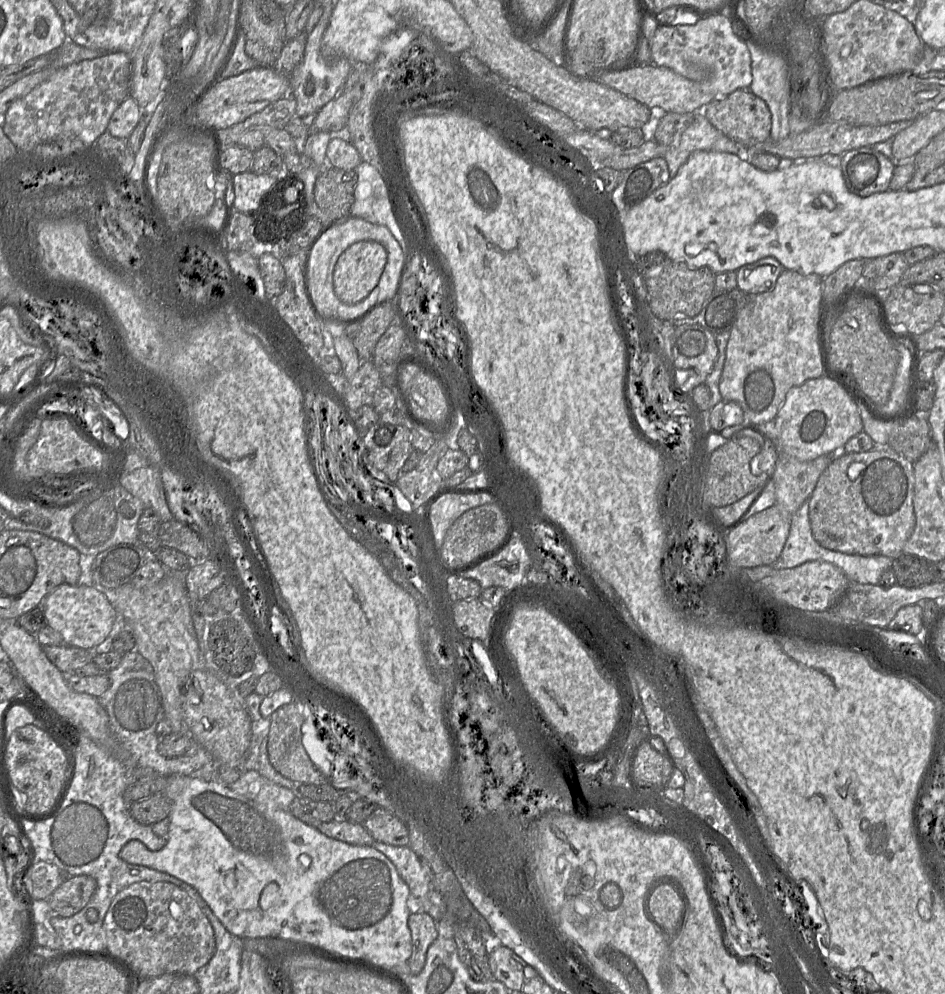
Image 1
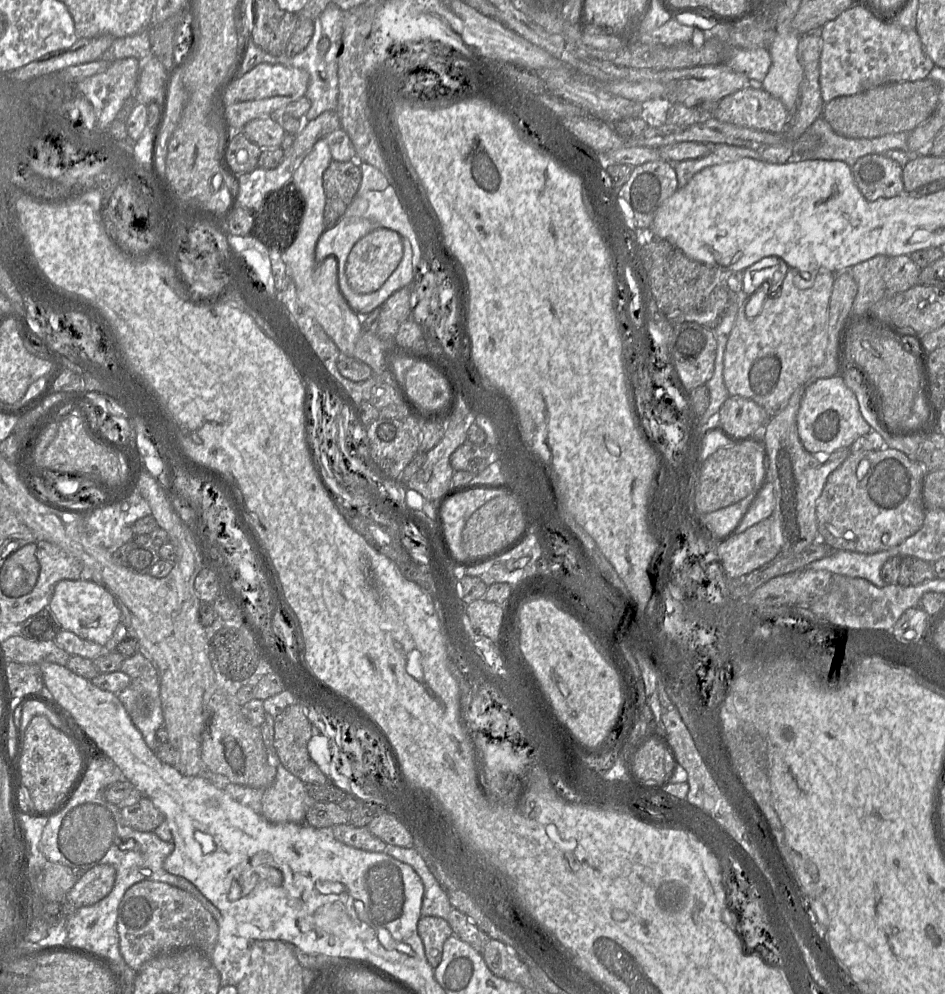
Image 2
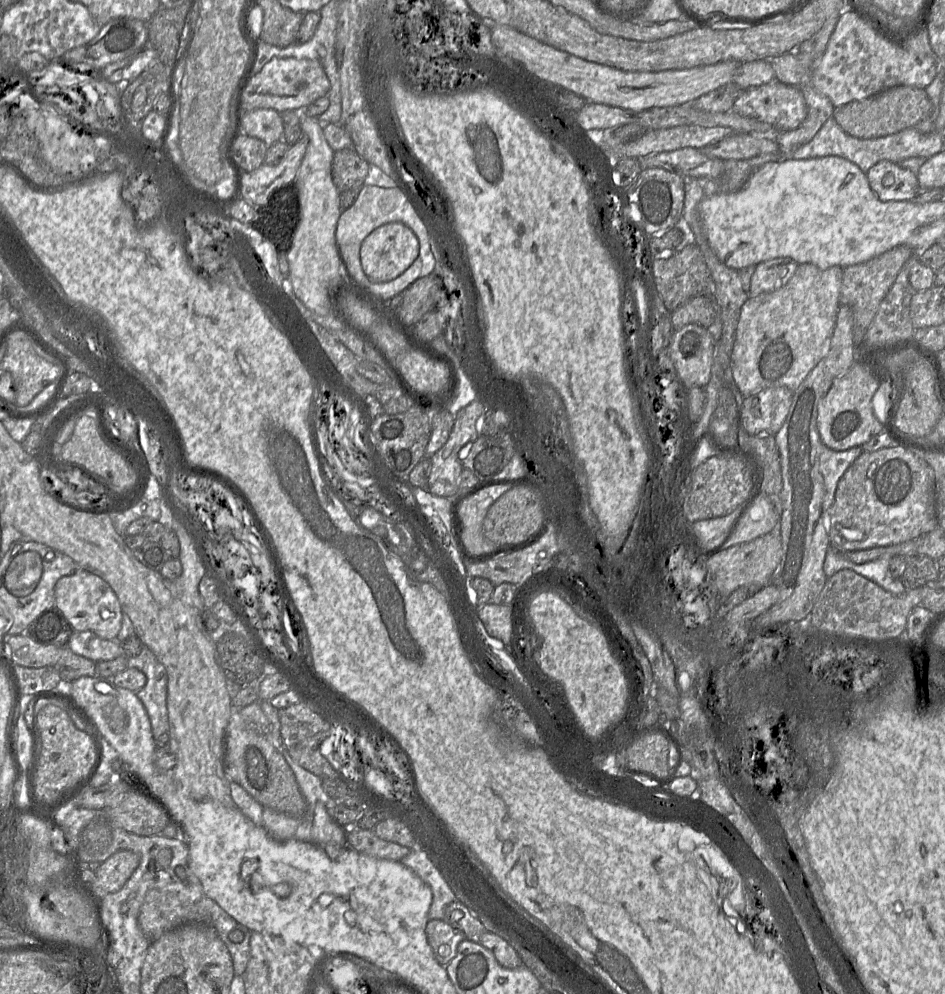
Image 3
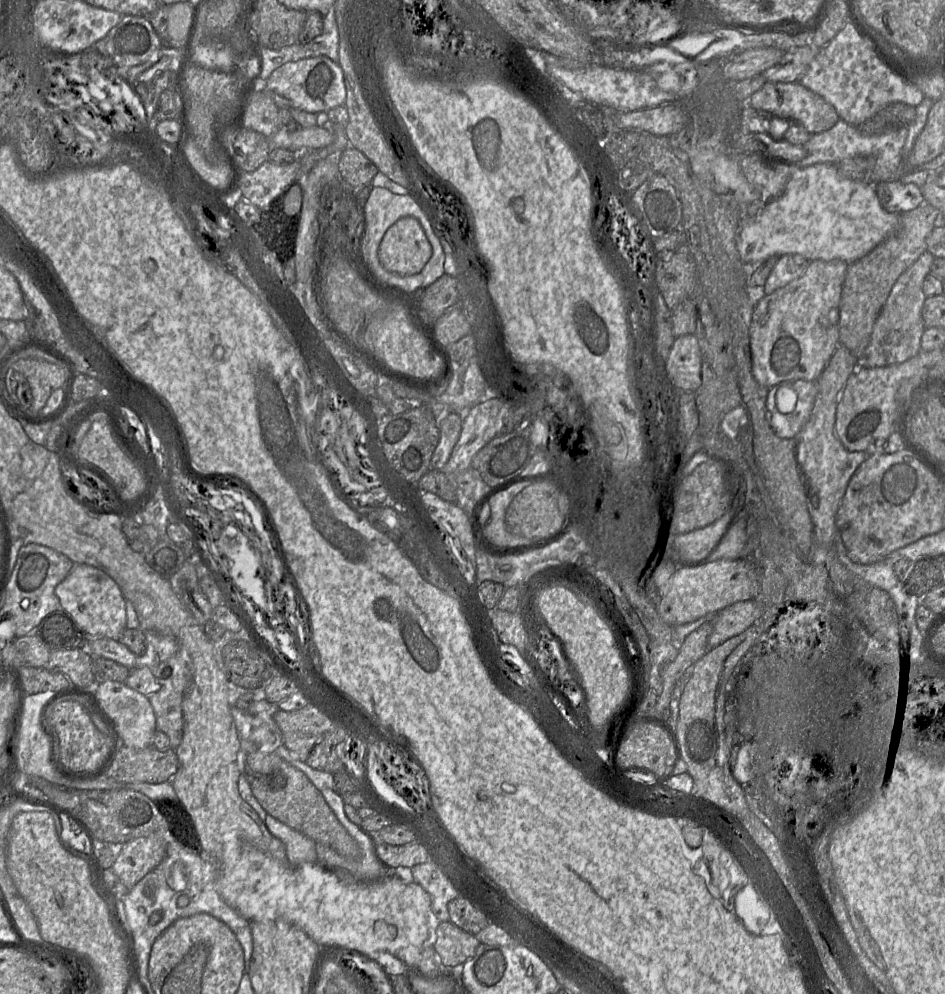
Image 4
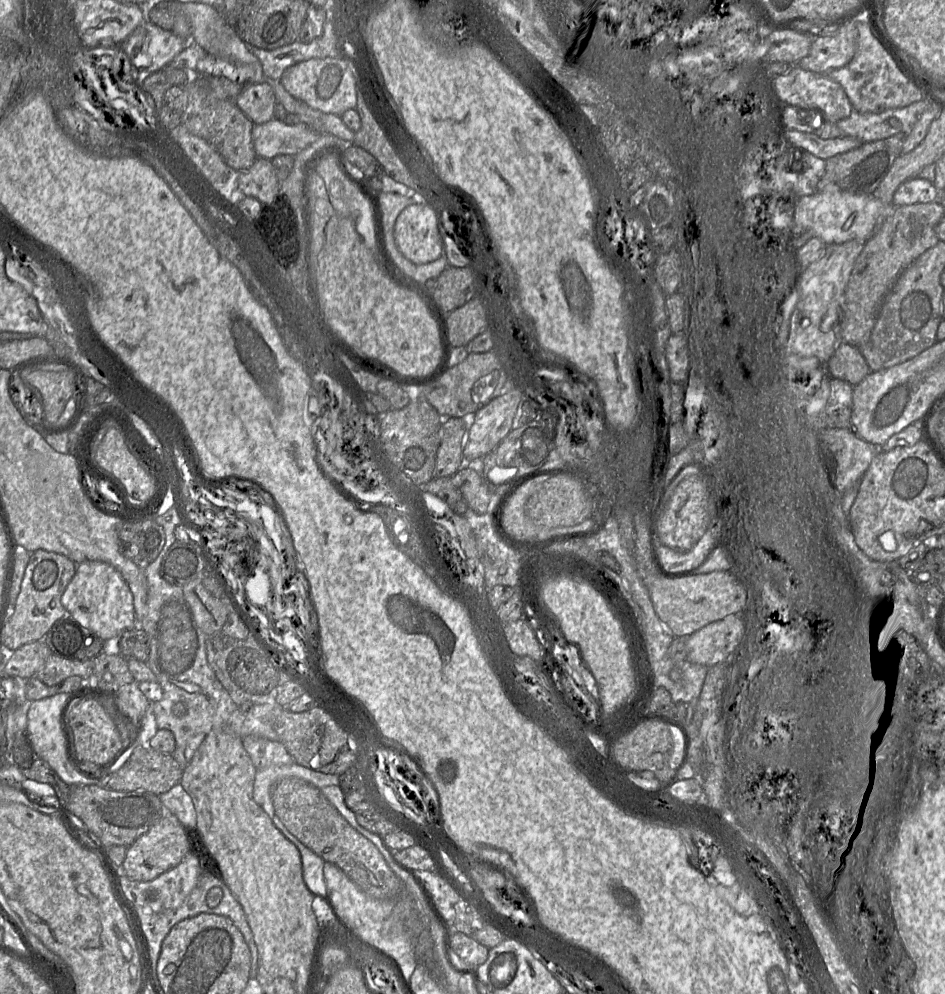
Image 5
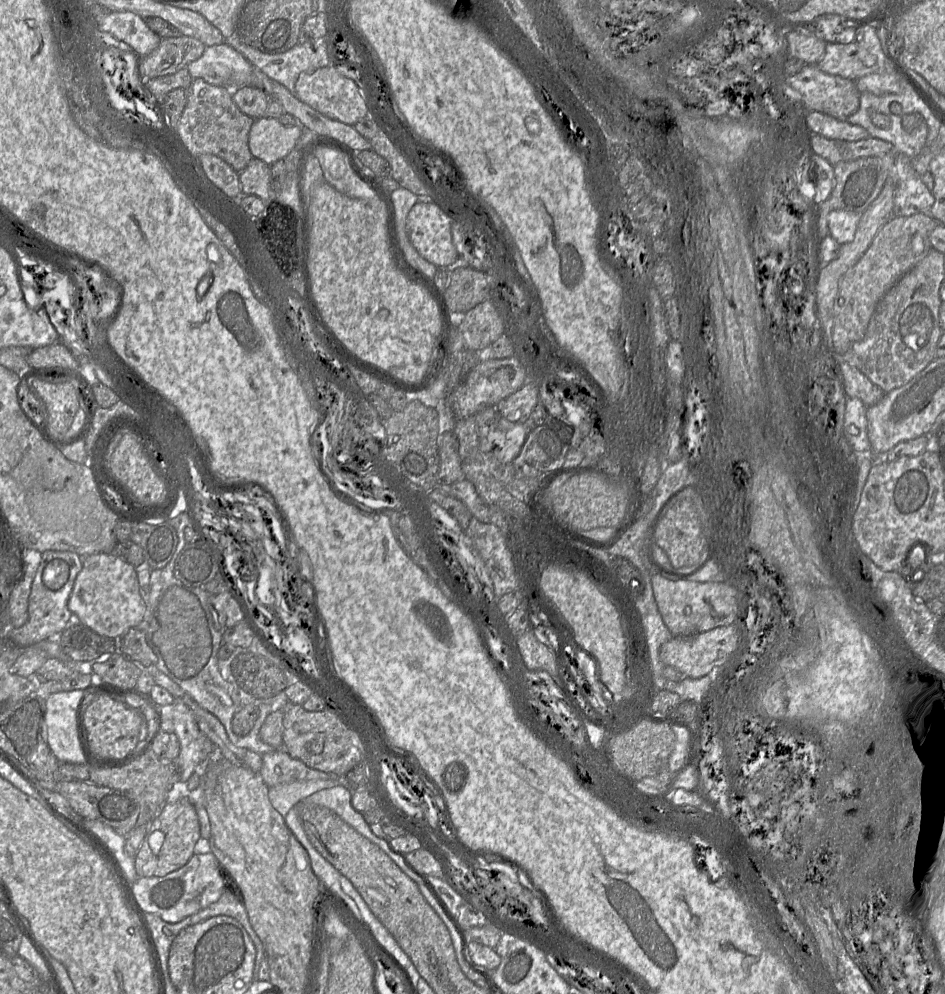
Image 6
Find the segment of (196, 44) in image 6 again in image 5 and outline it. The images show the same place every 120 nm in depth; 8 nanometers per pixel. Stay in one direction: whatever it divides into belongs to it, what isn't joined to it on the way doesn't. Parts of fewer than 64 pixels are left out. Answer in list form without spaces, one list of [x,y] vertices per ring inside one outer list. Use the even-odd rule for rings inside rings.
[[[144,21],[119,47],[129,58],[132,77],[141,87],[145,78],[167,66],[189,42],[190,40],[185,40],[172,31]]]

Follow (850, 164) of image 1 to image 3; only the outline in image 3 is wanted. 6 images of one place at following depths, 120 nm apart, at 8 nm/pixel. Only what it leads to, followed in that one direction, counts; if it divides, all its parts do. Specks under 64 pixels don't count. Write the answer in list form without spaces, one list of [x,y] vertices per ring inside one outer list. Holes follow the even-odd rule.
[[[889,160],[874,164],[866,176],[881,201],[913,201],[920,191],[916,173]]]

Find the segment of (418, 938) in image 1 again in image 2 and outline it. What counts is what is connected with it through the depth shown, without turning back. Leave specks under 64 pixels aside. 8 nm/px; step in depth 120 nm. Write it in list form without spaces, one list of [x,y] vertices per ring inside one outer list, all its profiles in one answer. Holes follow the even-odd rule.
[[[433,916],[421,917],[417,931],[424,945],[426,959],[435,969],[441,961],[444,942],[453,931],[445,919]]]

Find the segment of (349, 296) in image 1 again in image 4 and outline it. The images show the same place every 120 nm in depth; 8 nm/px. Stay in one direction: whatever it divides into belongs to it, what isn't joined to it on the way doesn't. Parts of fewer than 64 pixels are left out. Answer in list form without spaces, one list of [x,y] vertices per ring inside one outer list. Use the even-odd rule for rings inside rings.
[[[402,217],[385,232],[378,256],[388,272],[405,277],[424,268],[432,256],[432,247],[419,221]]]

